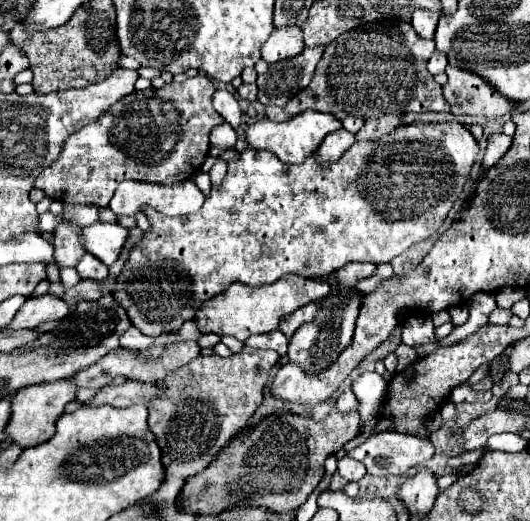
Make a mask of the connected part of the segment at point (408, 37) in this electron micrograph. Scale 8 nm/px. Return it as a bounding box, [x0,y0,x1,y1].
[264,20,450,122]

